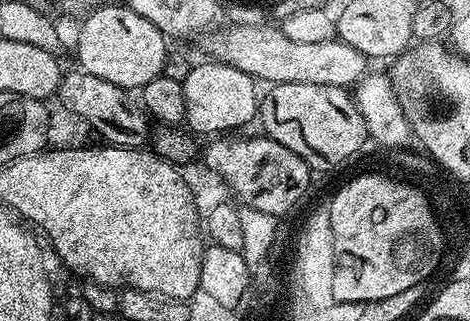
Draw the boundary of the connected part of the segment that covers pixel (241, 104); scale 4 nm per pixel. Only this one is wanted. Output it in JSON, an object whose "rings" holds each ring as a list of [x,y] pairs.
{"rings":[[[208,61],[197,63],[187,73],[183,85],[183,105],[185,106],[184,126],[194,136],[217,137],[222,133],[233,133],[236,127],[245,127],[259,115],[258,84],[247,73],[226,63]]]}

